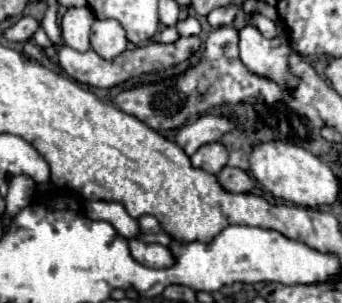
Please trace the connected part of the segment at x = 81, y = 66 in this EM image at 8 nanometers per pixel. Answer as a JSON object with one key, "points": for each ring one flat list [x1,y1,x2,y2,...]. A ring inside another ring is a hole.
{"points":[[190,36,190,38,178,38,174,44,158,44,158,42,150,42,146,46,138,46,134,50,126,50,120,56,112,58,112,60,104,60,100,58,94,50,88,52,76,52,68,46,62,46,58,50,58,62,62,66,62,70,76,82,88,84,88,86,96,86,96,88,114,88,118,84,128,82,134,76,142,76,142,74,154,74,154,72,164,72,166,68,178,66,180,62,188,60,190,52,196,52,200,48,200,38,198,36]]}

